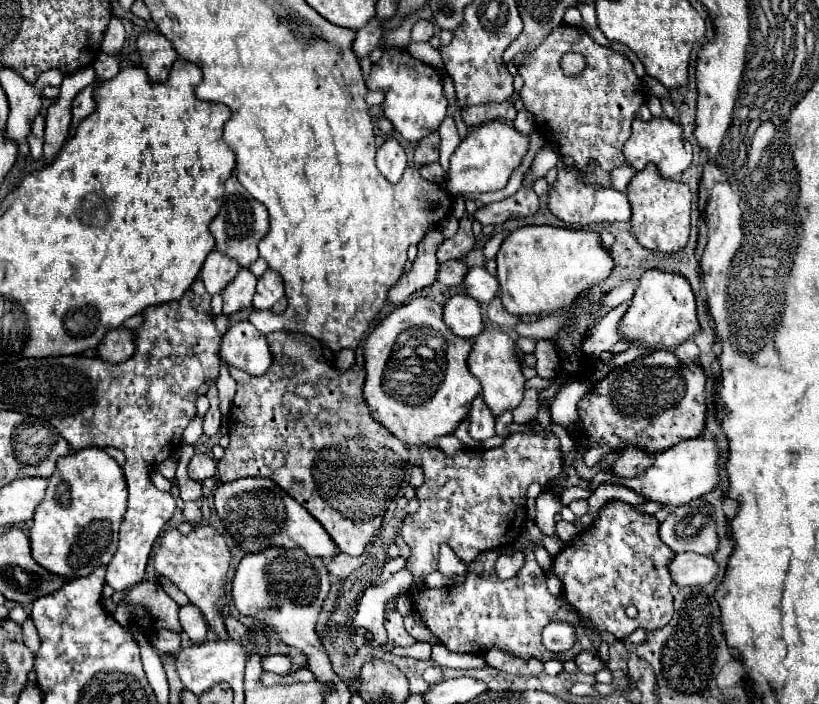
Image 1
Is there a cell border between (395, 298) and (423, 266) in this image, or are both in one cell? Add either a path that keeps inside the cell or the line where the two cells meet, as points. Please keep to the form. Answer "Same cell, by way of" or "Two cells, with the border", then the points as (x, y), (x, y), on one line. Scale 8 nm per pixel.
Same cell, by way of (406, 290)

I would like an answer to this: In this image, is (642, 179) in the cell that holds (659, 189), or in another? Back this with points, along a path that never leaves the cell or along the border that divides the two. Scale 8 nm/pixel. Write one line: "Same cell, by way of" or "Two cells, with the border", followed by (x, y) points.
Same cell, by way of (654, 180)

